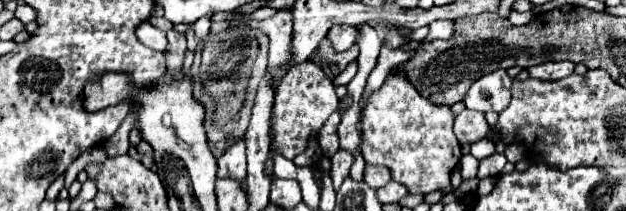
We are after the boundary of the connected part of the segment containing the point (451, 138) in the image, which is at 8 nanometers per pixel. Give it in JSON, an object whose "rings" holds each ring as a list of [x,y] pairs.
{"rings":[[[392,71],[362,111],[362,155],[366,163],[390,167],[392,179],[406,185],[410,193],[432,193],[438,189],[446,195],[454,193],[450,175],[462,157],[460,143],[452,131],[454,117],[450,107],[430,103],[402,73]]]}

